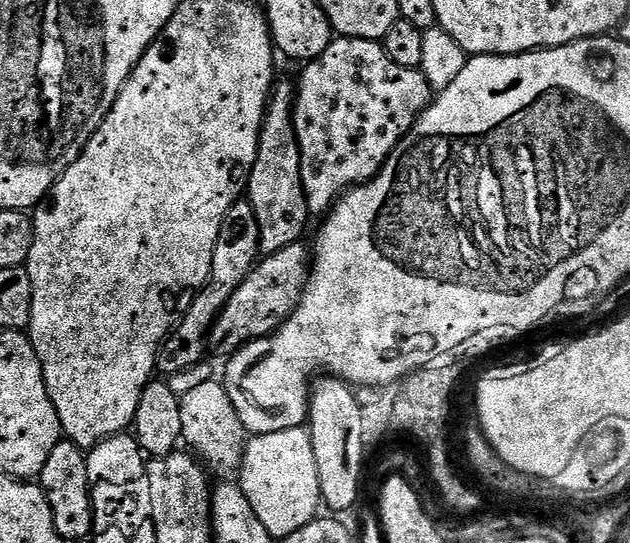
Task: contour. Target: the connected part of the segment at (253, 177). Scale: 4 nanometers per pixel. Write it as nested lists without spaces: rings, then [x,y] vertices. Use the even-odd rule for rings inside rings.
[[[277,82],[273,86],[260,130],[258,153],[248,178],[246,199],[258,221],[261,256],[273,255],[278,249],[286,249],[286,245],[301,242],[310,222],[306,193],[302,189],[302,157],[292,120],[292,104],[295,102],[296,87],[293,84]]]

